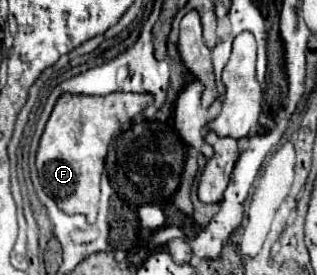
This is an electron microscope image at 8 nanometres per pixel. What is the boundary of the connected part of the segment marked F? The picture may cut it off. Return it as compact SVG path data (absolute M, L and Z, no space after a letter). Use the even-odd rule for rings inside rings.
M61 93L41 135L35 165L45 193L55 199L63 213L81 213L89 223L95 221L99 209L99 177L107 147L121 133L121 125L151 103L151 93L109 93L105 97Z

